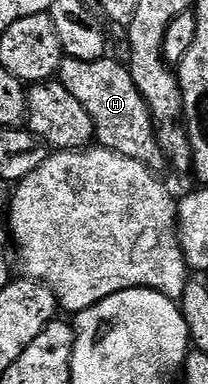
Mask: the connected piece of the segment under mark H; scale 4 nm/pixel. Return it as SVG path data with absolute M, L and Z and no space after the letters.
M111 56L92 62L64 57L57 78L69 92L73 92L73 96L77 96L77 100L81 100L81 104L85 104L85 112L89 112L93 120L95 136L102 149L116 150L121 156L129 156L156 172L164 169L165 159L159 141L155 139L155 122L124 63L122 66L114 62Z

